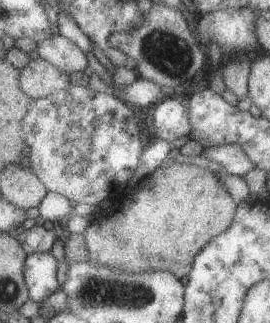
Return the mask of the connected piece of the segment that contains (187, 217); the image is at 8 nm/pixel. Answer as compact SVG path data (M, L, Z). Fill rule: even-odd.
M173 160L165 168L156 167L144 180L138 180L134 192L131 191L130 194L132 196L120 196L118 200L111 202L112 206L100 211L100 218L96 215L88 217L89 225L81 235L85 240L90 264L106 266L110 270L116 269L126 274L168 271L174 278L180 279L187 276L194 256L210 239L228 230L236 210L236 203L212 171Z

